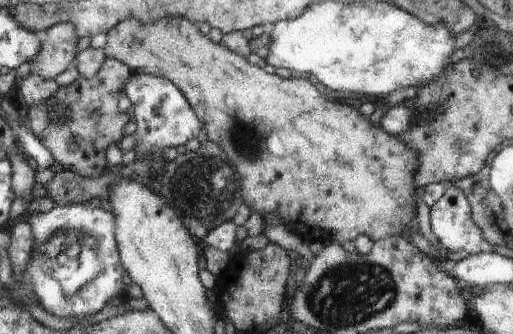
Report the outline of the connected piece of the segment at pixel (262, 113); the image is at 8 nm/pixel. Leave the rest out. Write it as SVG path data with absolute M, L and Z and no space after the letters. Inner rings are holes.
M163 17L151 24L144 24L137 19L124 20L116 24L108 35L108 44L103 49L105 57L114 58L125 63L133 73L154 74L170 80L179 86L184 97L190 102L192 109L198 114L203 122L203 131L206 130L209 140L214 142L228 157L229 162L235 165L241 177L243 203L263 216L267 213L276 212L281 215L281 223L291 231L297 233L305 240L325 240L342 244L348 240L355 240L358 236L368 236L376 240L387 237L400 236L406 223L410 223L416 217L416 191L414 191L414 173L418 173L419 157L414 150L400 136L389 134L381 125L373 127L368 118L361 116L360 112L351 105L335 101L329 101L324 94L303 77L293 76L281 78L278 74L269 74L264 68L250 64L245 57L234 53L221 43L217 44L210 40L208 35L200 32L200 25L183 17Z

